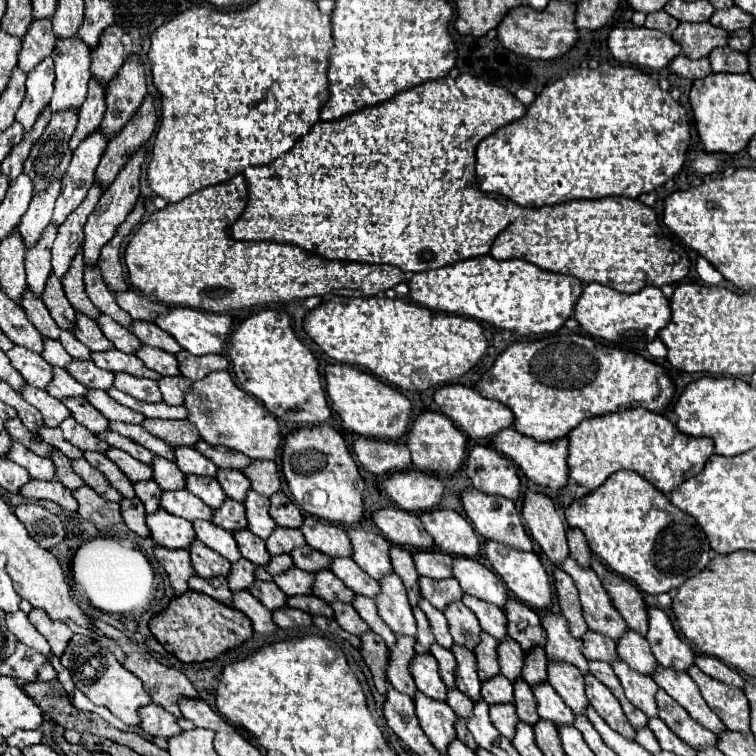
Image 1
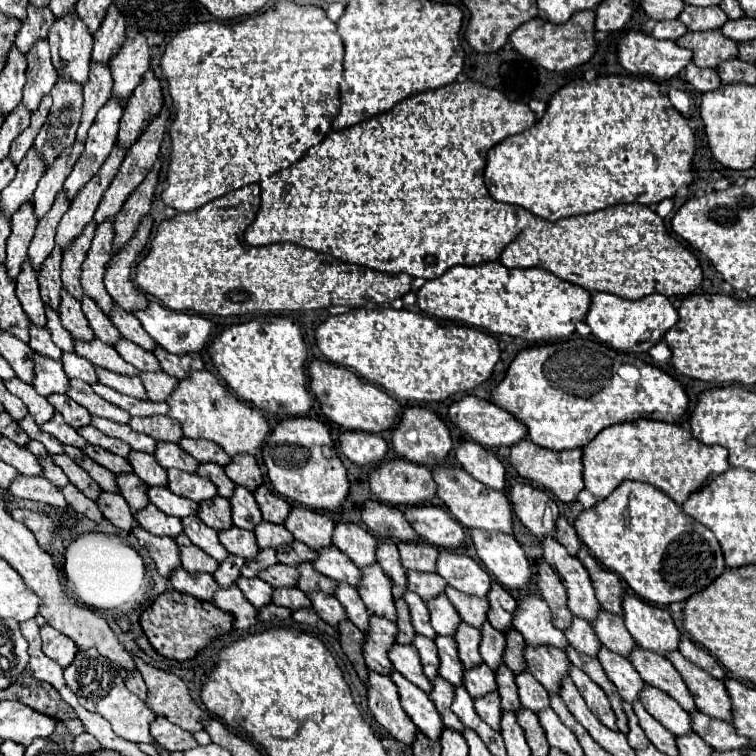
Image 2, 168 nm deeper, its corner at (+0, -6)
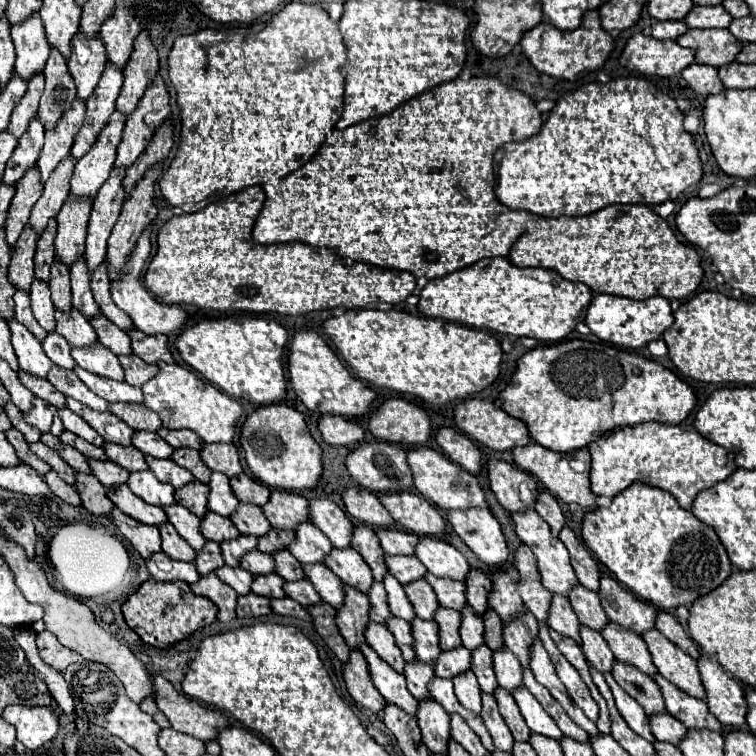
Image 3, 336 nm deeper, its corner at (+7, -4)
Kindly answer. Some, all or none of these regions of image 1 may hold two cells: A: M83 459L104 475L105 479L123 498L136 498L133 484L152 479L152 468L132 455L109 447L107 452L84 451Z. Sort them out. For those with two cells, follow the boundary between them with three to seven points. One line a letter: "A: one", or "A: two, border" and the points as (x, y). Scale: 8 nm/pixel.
A: two, border (105, 453), (113, 464), (133, 483)

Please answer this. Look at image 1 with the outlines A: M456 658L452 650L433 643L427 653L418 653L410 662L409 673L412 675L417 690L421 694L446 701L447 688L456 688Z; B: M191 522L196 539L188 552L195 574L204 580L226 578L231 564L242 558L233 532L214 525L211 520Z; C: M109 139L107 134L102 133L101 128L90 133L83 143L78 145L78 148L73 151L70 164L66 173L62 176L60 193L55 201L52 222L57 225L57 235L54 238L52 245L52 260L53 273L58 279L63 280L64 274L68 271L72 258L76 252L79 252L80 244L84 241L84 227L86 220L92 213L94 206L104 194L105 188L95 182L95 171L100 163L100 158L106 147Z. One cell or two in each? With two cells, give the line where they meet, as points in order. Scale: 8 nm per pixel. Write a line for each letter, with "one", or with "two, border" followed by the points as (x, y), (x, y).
A: two, border (428, 652), (435, 658), (437, 672), (441, 681), (447, 687)
B: two, border (196, 539), (198, 538), (209, 548), (222, 554), (231, 563)
C: two, border (94, 181), (87, 190), (85, 197), (65, 217), (63, 222), (57, 226)

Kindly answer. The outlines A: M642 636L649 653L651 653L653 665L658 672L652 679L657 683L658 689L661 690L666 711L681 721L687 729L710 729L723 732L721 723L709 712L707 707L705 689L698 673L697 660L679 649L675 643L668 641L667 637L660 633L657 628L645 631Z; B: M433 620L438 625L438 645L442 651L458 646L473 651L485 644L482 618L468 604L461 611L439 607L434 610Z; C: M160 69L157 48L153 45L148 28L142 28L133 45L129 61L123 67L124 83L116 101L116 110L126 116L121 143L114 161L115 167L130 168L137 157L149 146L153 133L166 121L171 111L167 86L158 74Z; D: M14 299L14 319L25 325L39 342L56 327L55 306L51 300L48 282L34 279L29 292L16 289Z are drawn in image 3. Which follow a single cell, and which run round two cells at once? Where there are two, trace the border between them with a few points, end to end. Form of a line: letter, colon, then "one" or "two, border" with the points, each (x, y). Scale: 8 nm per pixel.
A: two, border (658, 673), (692, 696), (705, 700)
B: two, border (460, 611), (460, 625), (457, 631), (462, 645)
C: two, border (158, 74), (152, 79), (132, 111), (126, 116)
D: two, border (29, 292), (32, 315), (45, 332)

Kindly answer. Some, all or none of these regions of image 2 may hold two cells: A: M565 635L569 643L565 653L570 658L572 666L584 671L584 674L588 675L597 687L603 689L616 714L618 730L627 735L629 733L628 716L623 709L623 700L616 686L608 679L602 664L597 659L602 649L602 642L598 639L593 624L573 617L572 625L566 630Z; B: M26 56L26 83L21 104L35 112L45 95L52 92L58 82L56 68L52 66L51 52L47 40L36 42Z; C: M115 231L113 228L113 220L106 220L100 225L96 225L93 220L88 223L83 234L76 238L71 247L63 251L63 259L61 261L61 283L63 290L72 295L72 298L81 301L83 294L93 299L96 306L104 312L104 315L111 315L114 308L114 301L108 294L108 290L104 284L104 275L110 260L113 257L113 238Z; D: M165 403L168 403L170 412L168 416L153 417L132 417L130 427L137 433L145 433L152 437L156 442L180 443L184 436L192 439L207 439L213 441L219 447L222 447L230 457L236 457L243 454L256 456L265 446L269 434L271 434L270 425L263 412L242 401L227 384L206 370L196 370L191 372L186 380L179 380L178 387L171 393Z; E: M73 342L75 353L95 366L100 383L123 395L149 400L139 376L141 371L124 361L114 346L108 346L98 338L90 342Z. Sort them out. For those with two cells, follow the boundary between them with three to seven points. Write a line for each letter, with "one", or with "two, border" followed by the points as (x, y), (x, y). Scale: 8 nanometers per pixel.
A: two, border (569, 646), (571, 645), (585, 654), (596, 657)
B: one
C: two, border (97, 226), (80, 268), (79, 282), (83, 293)
D: two, border (168, 416), (171, 416), (179, 424), (184, 435)
E: two, border (95, 367), (100, 366), (128, 376), (139, 376)

